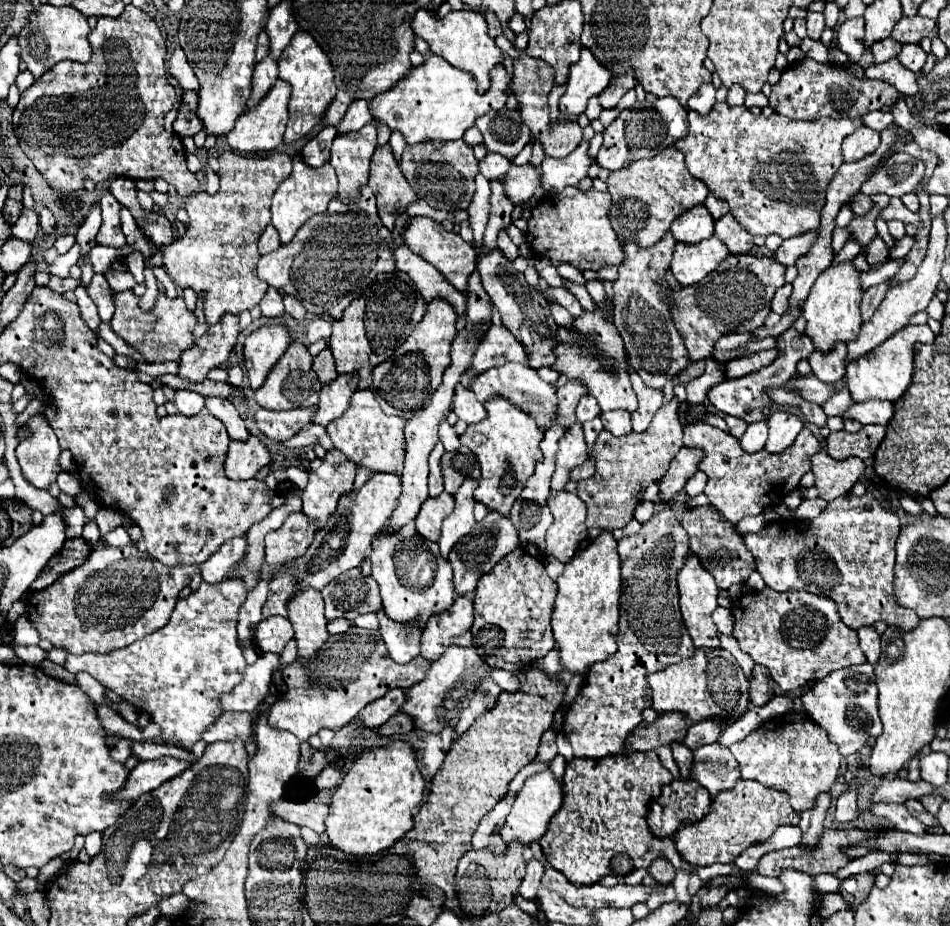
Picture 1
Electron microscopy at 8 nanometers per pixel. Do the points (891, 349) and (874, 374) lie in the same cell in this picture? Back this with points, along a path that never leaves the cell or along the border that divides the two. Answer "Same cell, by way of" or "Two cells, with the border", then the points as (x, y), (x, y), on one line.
Same cell, by way of (886, 363)

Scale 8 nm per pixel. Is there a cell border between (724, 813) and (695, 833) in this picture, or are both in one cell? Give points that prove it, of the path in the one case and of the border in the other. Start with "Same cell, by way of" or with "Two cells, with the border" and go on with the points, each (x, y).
Same cell, by way of (702, 836)

